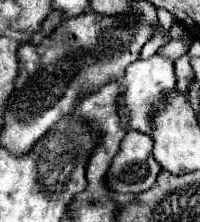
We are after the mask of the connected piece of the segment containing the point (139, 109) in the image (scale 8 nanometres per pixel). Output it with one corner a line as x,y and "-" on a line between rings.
158,53
152,55
150,59
146,59
146,61
134,61
126,67
126,73
120,79
120,83
126,89
126,93
124,93
124,99
126,99
124,111
130,115
130,127
136,129
136,131
142,131
142,133
152,133
150,123
148,123
148,115
150,115
150,109
162,107
164,91
168,91
176,85
174,61
168,59
168,57
162,57

